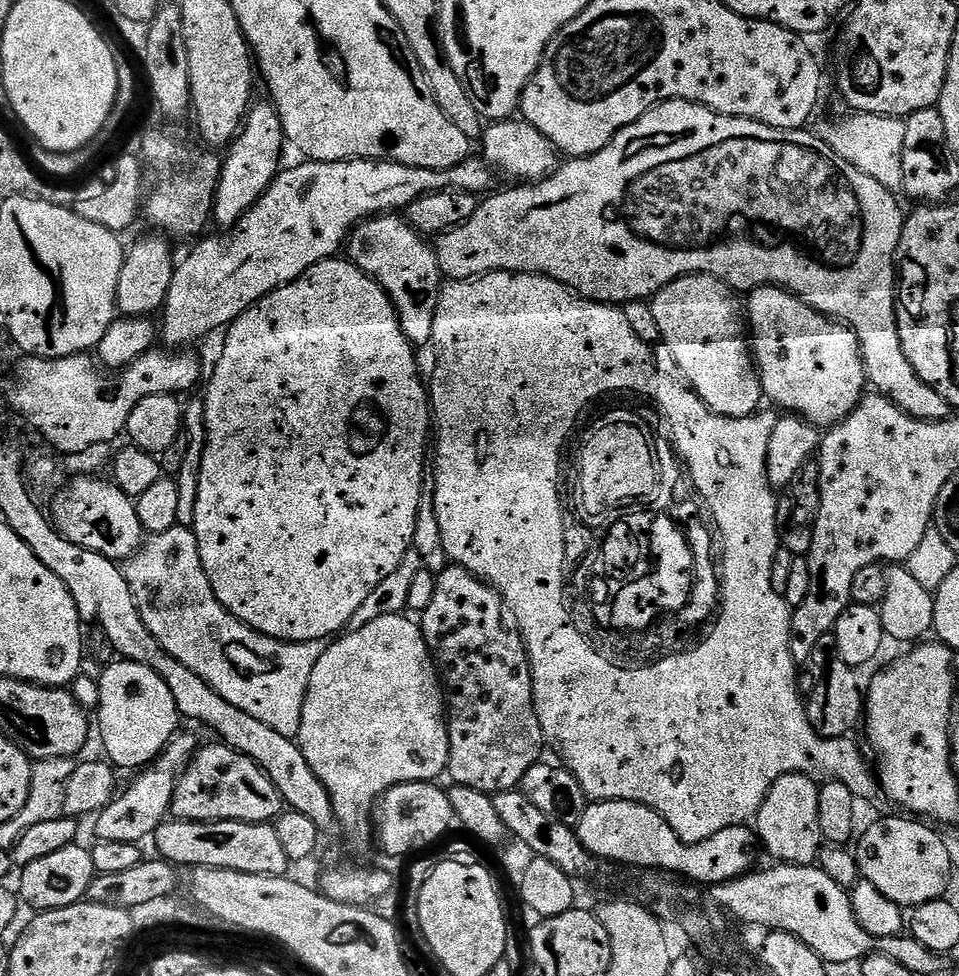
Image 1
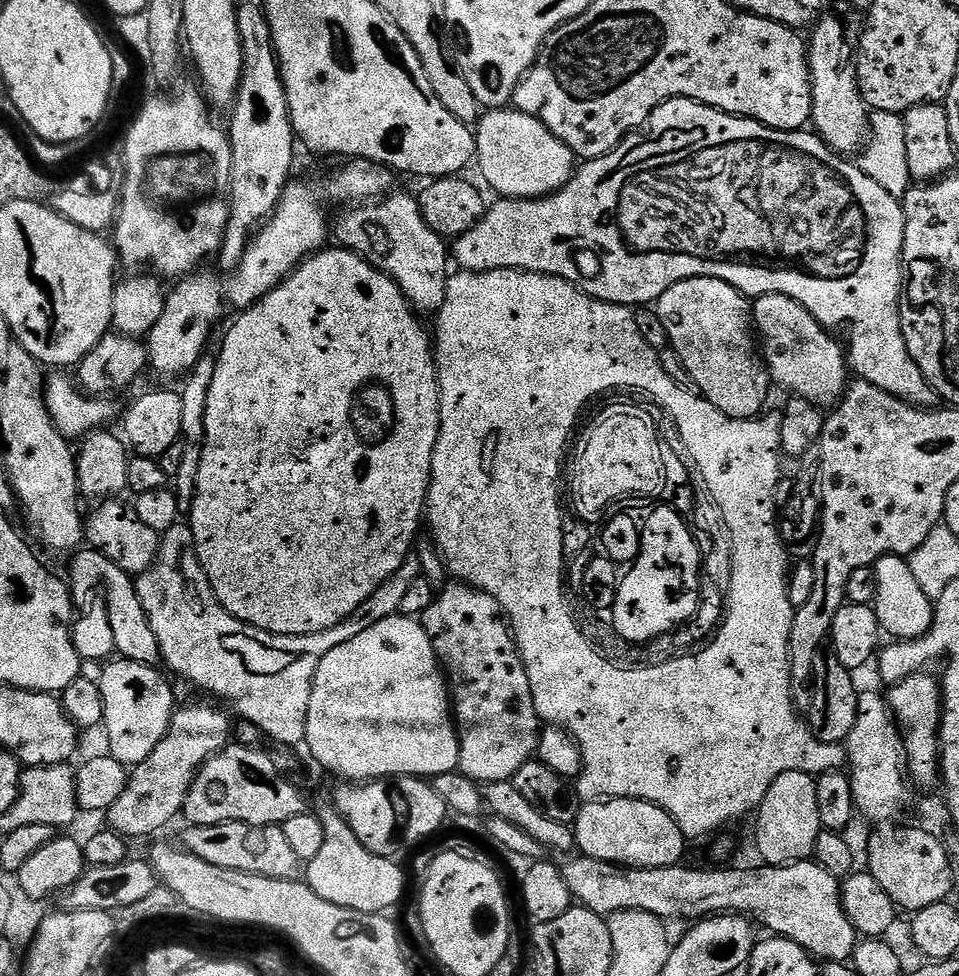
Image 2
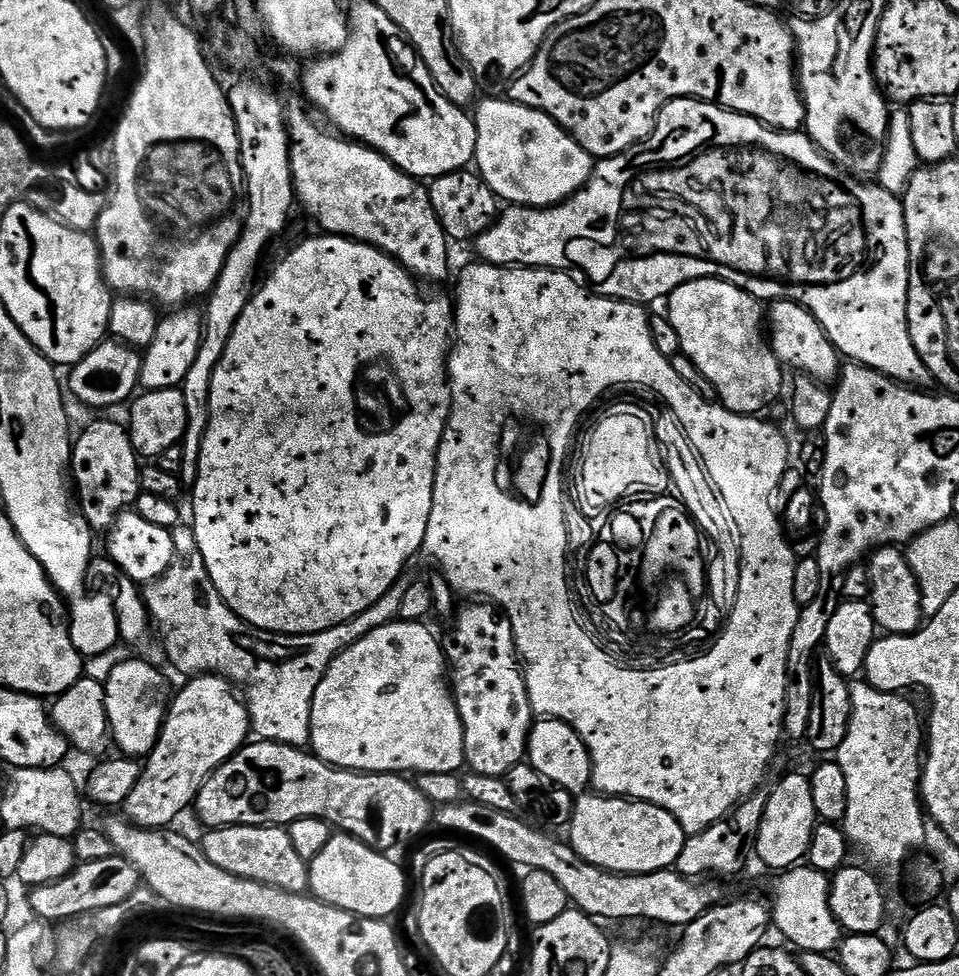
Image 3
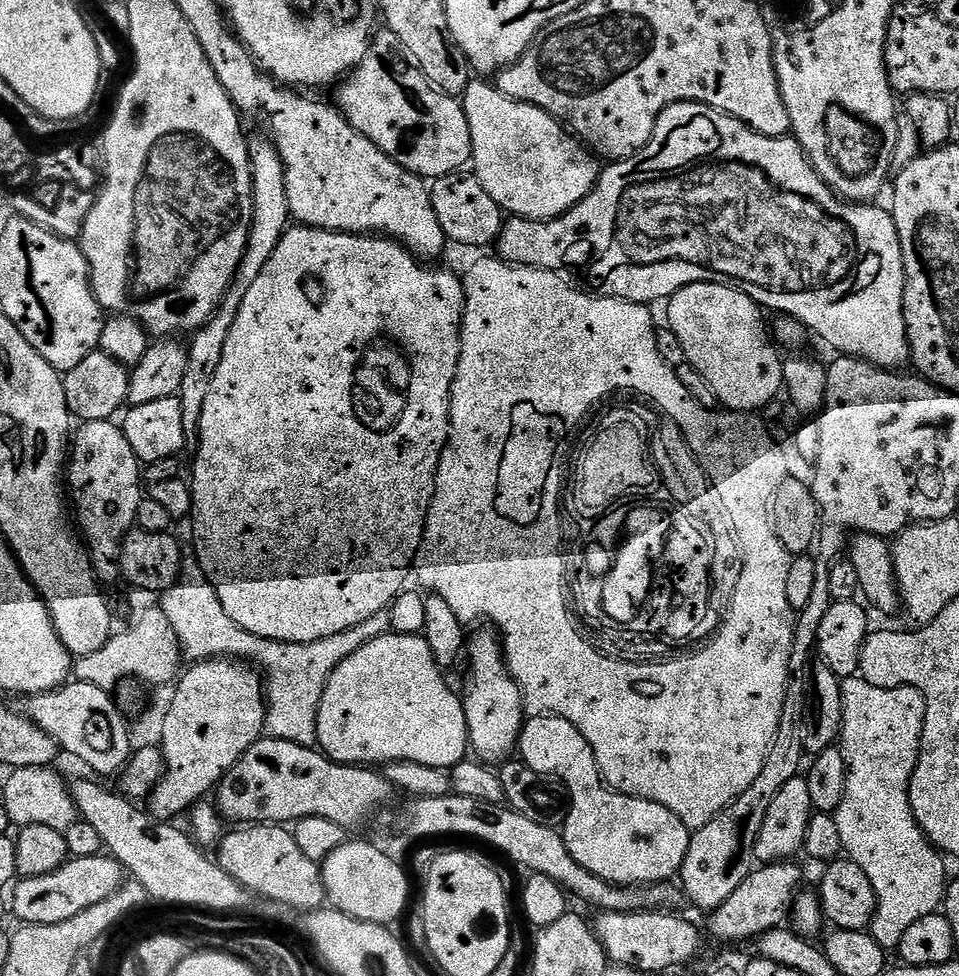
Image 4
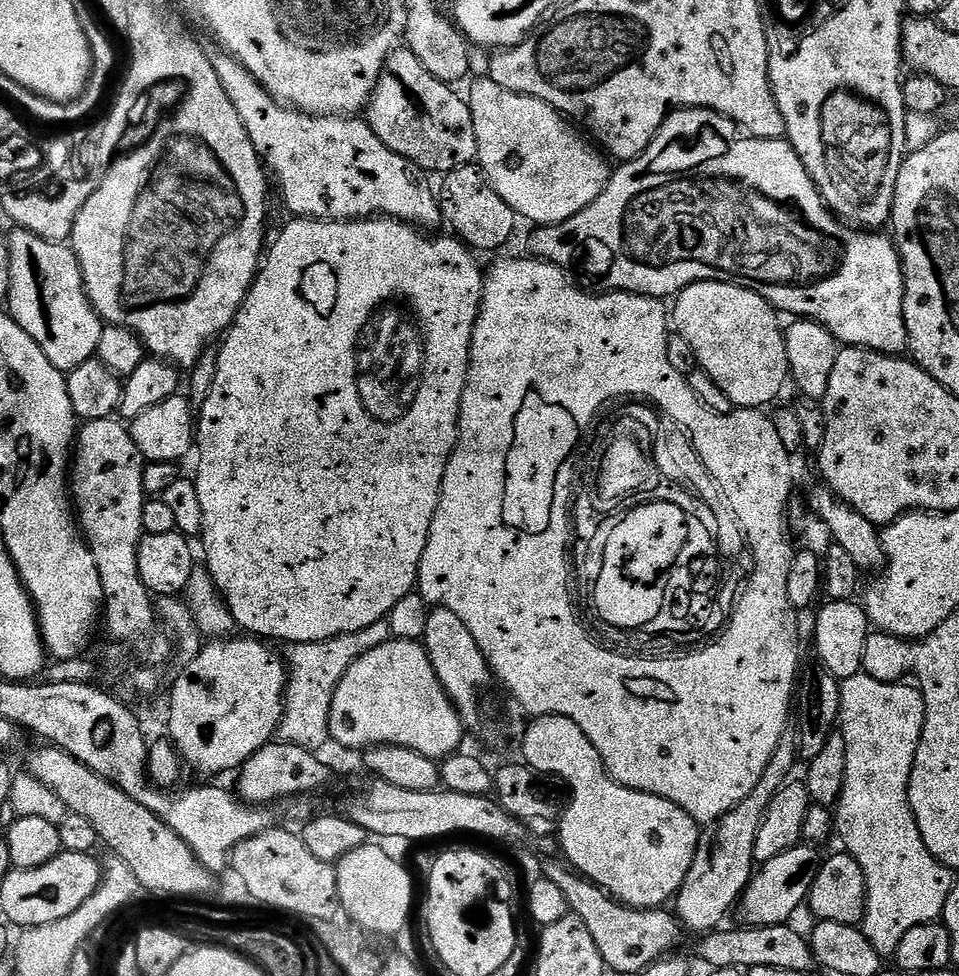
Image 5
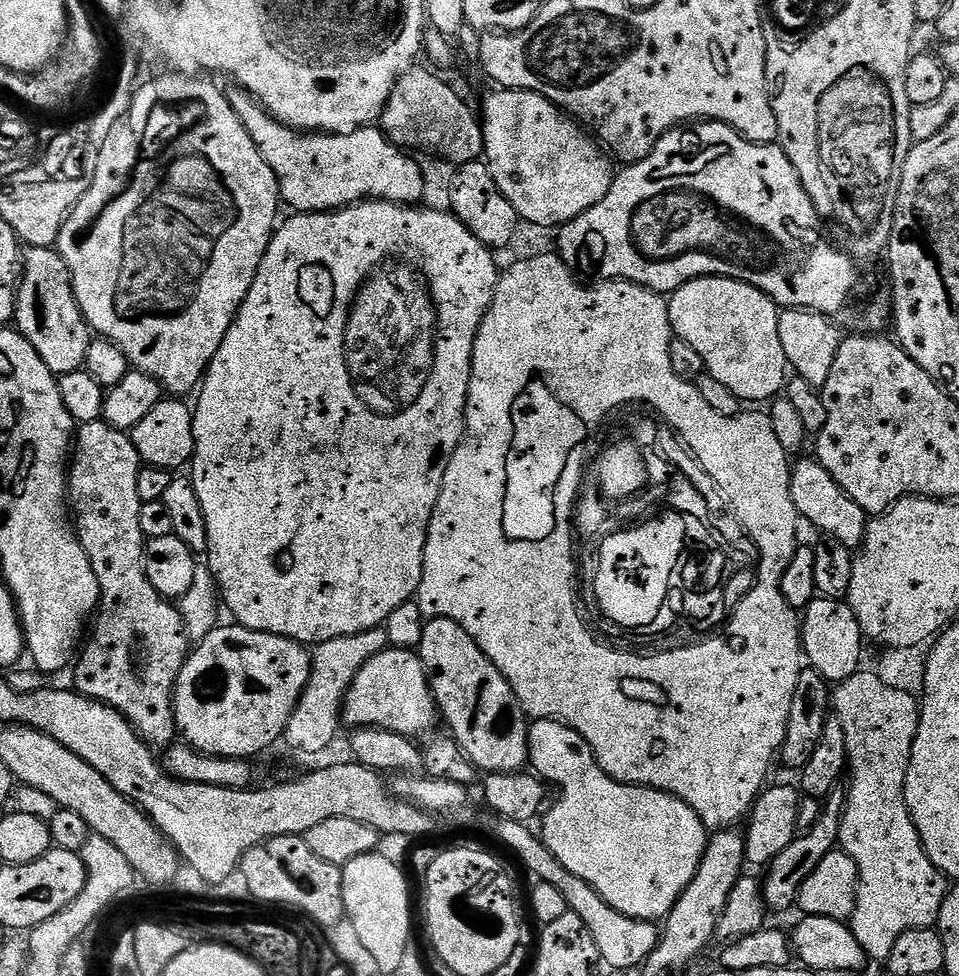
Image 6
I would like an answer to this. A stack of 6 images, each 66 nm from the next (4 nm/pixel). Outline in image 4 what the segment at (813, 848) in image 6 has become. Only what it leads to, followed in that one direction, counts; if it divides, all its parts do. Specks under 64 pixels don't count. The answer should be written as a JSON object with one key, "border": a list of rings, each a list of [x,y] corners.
{"border":[[[768,862],[753,867],[752,872],[709,916],[708,928],[716,940],[736,944],[739,940],[755,941],[764,932],[781,927],[792,915],[792,905],[802,891],[804,872],[796,862]]]}

